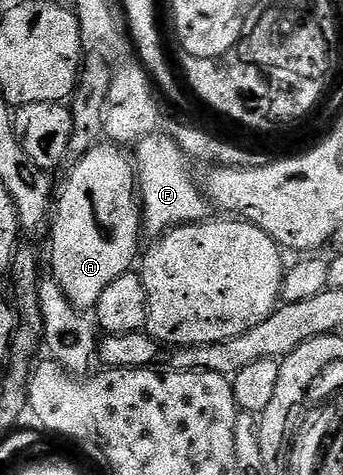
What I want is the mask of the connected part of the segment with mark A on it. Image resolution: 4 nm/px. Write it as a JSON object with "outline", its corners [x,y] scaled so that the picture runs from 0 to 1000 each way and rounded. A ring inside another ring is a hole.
{"outline":[[[289,297],[265,318],[219,341],[227,345],[207,356],[181,404],[169,402],[163,411],[152,476],[140,486],[146,566],[175,608],[187,608],[187,625],[198,625],[198,634],[210,634],[210,642],[230,651],[283,648],[292,617],[303,617],[303,608],[315,608],[315,600],[327,600],[338,583],[370,577],[408,537],[402,501],[417,501],[420,488],[408,411],[397,400],[397,352],[382,337],[379,343],[367,337],[356,318],[364,316],[335,299]]]}

